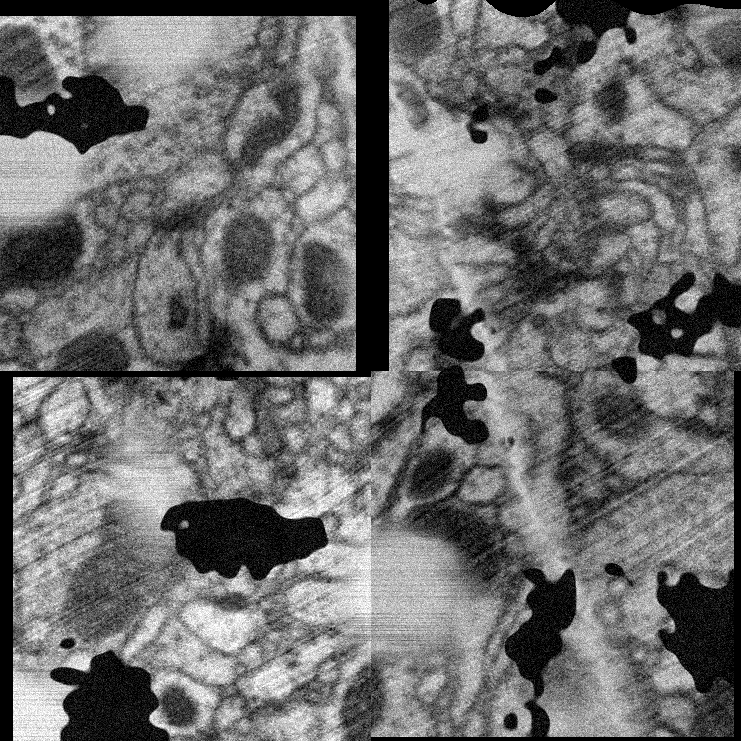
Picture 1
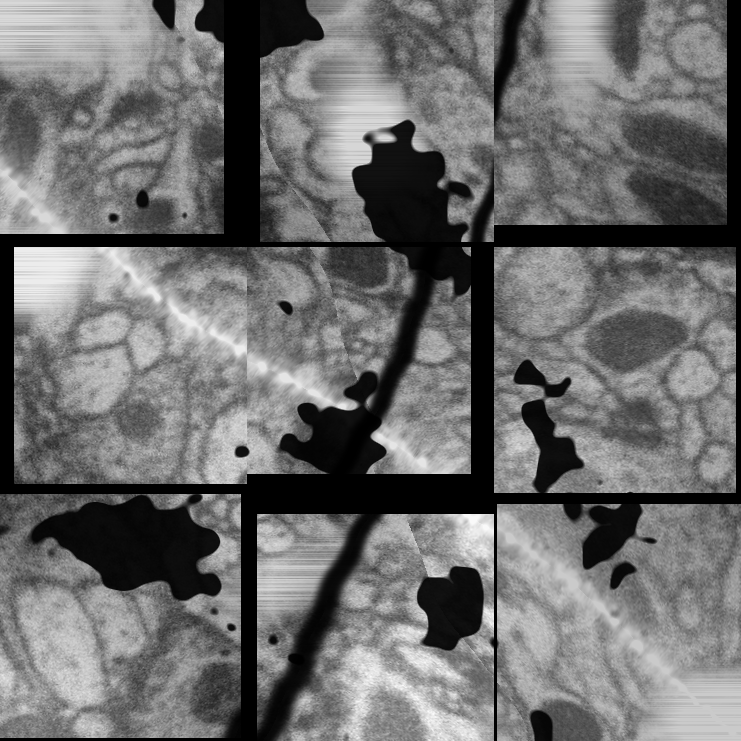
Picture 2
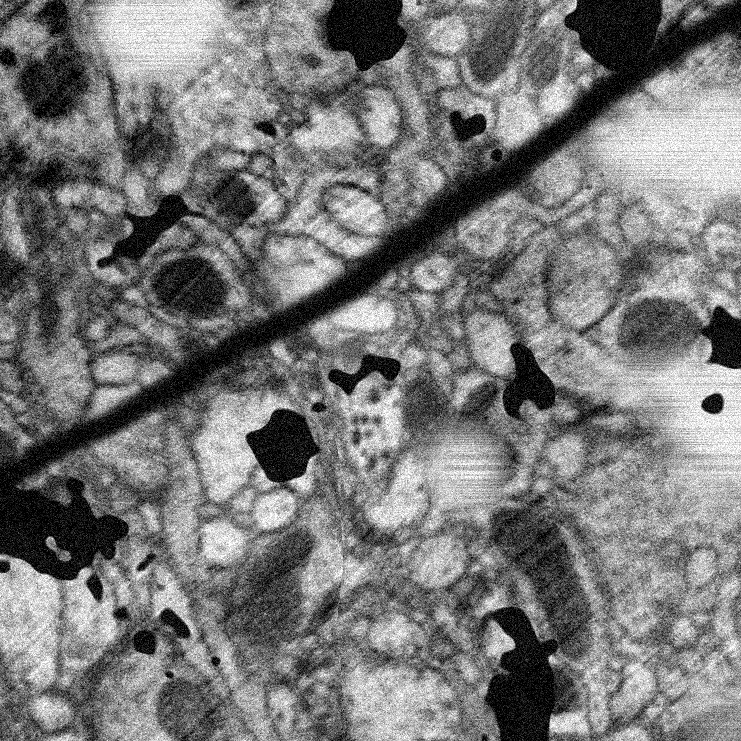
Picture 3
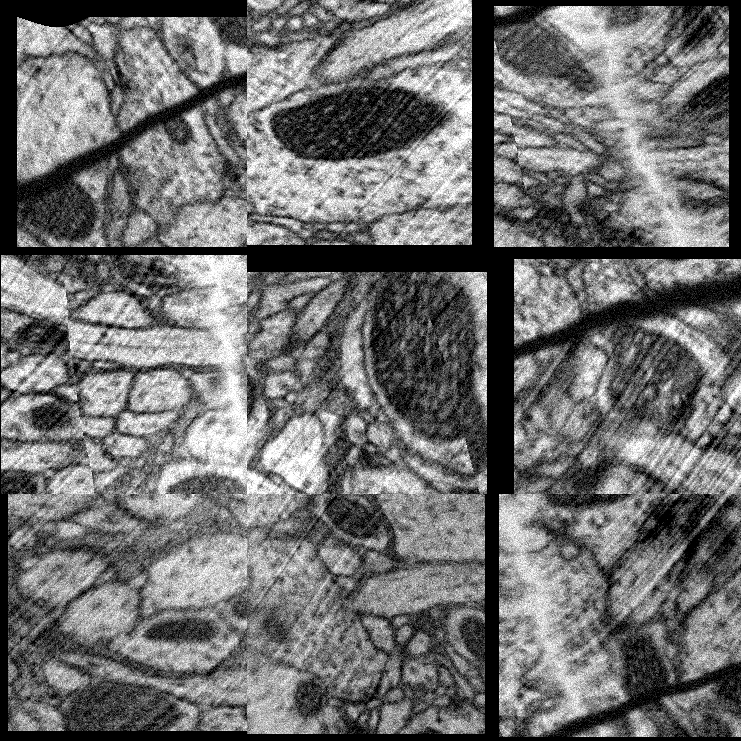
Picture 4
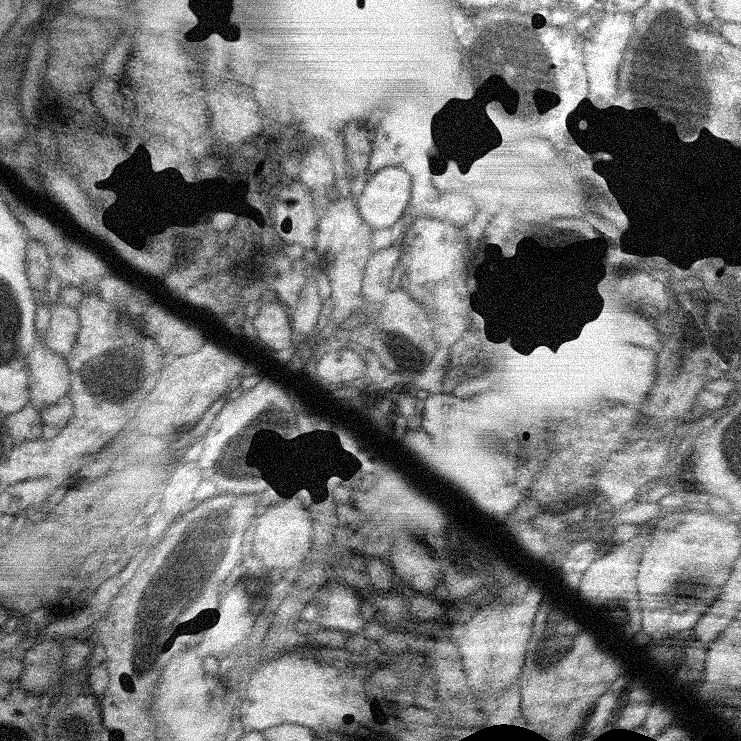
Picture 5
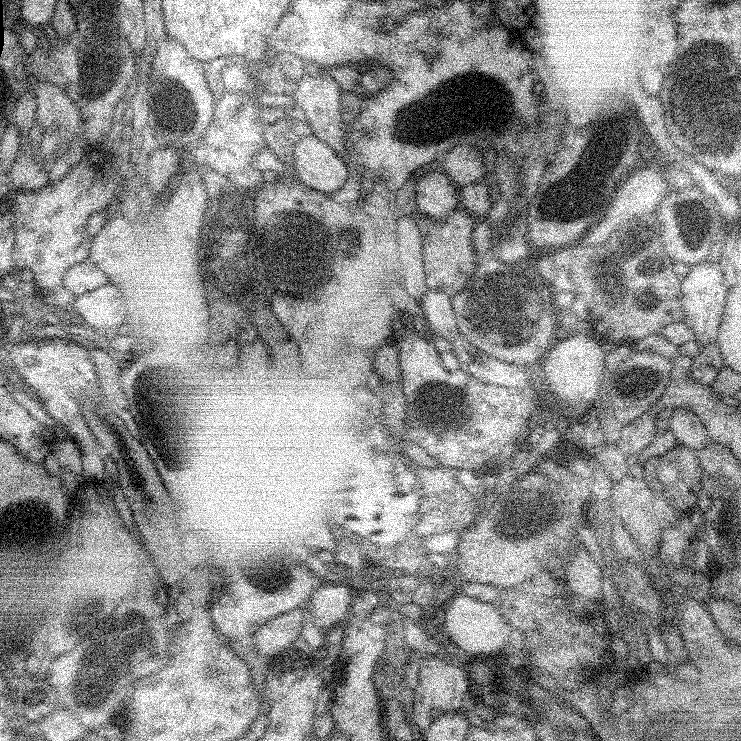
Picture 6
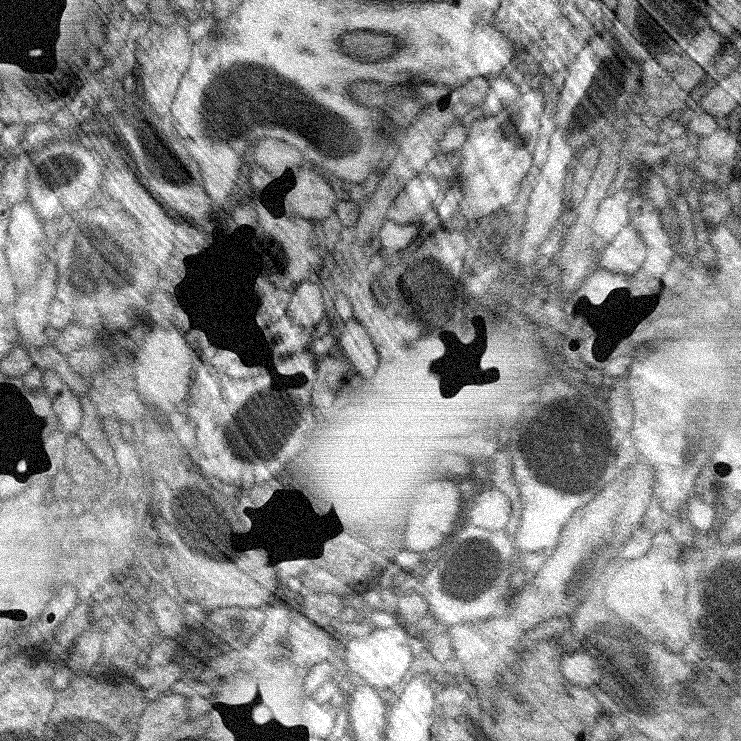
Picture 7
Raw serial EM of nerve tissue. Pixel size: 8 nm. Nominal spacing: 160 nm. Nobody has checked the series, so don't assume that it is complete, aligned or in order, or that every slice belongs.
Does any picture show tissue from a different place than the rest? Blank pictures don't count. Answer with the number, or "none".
4

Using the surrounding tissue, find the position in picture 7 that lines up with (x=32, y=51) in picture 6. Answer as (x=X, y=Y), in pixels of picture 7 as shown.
(x=739, y=58)

